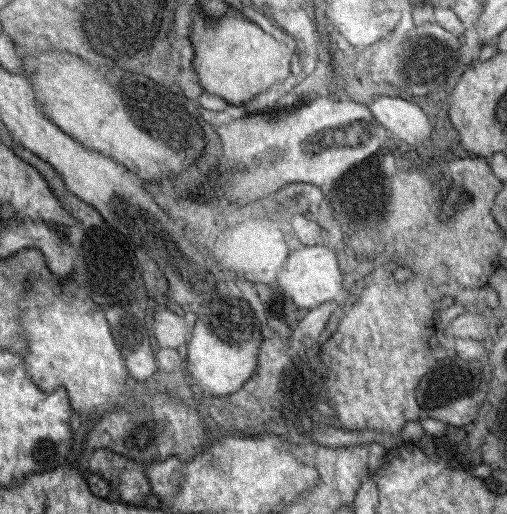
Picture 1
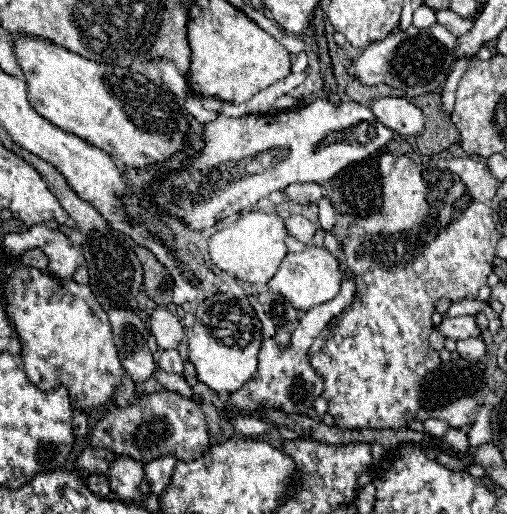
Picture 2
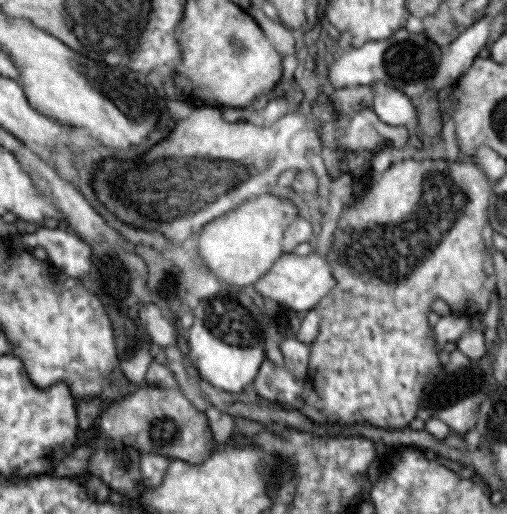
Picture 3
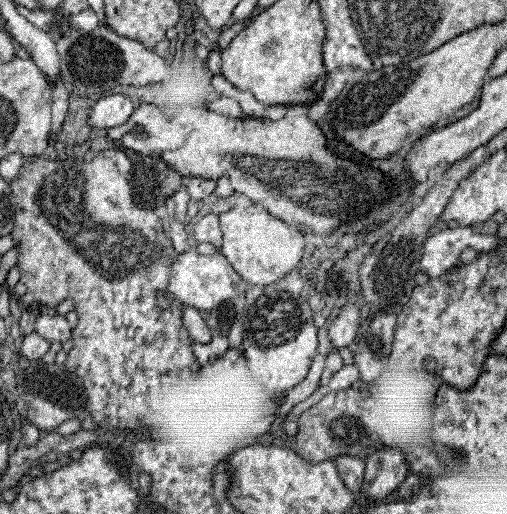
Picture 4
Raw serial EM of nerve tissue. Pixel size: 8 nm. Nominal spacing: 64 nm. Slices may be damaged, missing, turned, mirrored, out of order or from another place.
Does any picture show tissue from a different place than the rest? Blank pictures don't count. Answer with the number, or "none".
none

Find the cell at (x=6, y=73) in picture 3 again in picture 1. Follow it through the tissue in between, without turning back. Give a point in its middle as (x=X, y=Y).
(x=5, y=52)

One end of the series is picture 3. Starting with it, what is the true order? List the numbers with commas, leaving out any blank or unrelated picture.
3, 4, 2, 1

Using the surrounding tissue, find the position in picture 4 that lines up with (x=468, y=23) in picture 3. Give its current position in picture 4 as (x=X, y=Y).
(x=38, y=23)

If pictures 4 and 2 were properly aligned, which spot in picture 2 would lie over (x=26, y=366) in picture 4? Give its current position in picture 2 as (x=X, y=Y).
(x=480, y=366)

